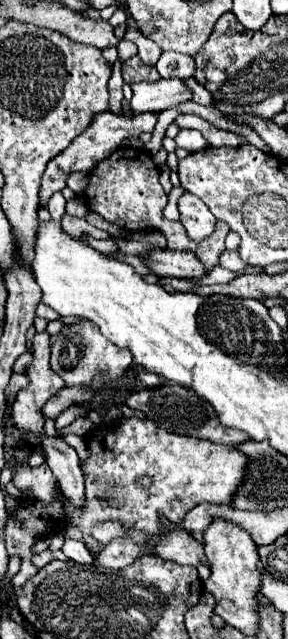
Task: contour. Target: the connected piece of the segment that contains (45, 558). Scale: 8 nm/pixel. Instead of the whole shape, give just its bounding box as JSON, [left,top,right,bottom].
[33,550,69,570]

